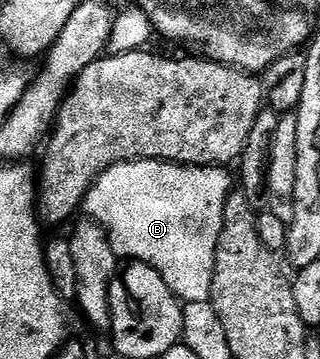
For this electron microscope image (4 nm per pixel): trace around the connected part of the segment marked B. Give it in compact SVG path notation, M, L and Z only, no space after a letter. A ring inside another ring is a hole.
M133 159L117 163L103 171L89 187L84 211L105 229L114 254L123 260L139 259L148 264L172 289L183 304L204 302L212 293L212 277L216 265L216 245L224 223L224 205L232 184L225 166L187 167L180 163L164 163L160 159Z

